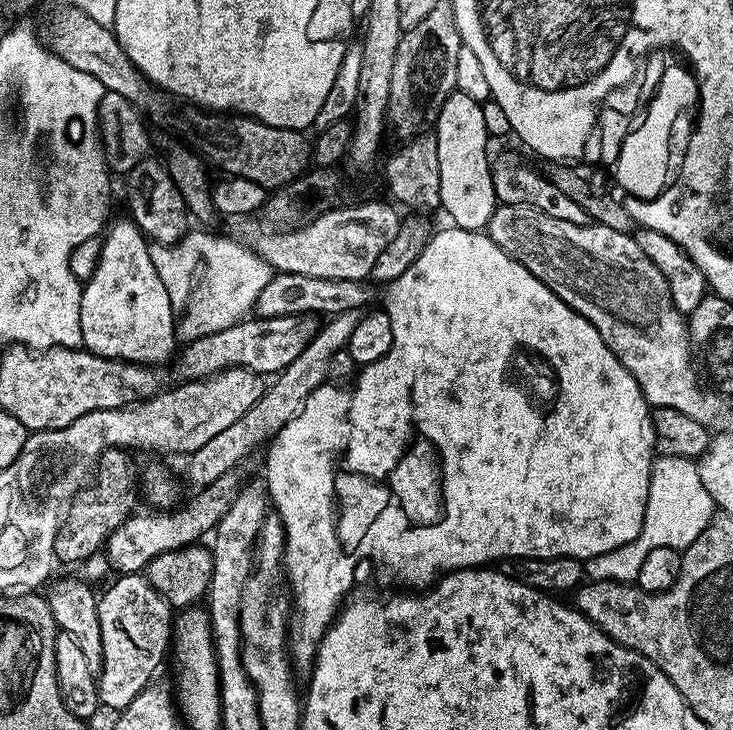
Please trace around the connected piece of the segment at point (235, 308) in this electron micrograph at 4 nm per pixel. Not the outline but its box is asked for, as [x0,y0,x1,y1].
[149,230,274,342]

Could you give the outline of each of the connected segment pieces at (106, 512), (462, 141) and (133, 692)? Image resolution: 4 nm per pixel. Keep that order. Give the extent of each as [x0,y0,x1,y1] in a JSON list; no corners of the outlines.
[[54,448,136,566],[434,91,498,232],[96,575,174,710]]

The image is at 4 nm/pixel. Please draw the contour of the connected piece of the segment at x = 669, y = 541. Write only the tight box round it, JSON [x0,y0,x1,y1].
[587,455,714,584]

